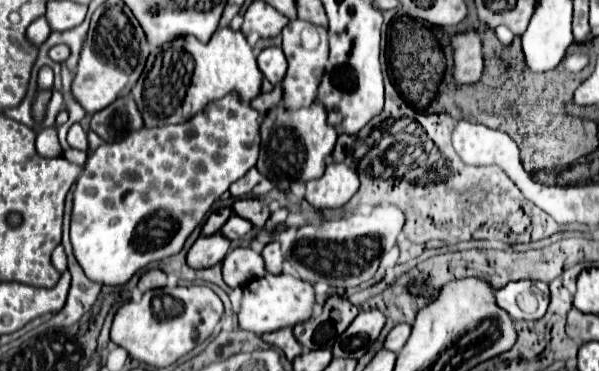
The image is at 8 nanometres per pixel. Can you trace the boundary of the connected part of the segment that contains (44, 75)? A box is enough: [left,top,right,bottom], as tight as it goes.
[38,66,52,90]

